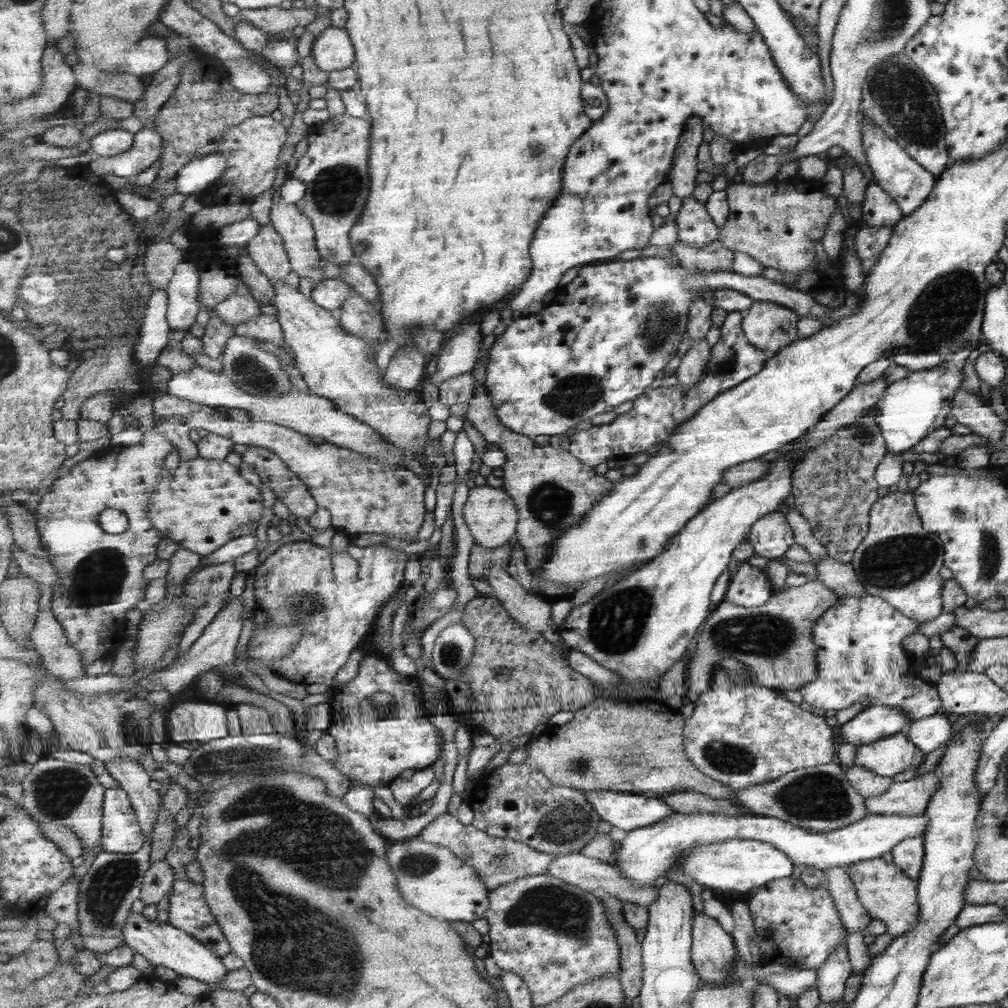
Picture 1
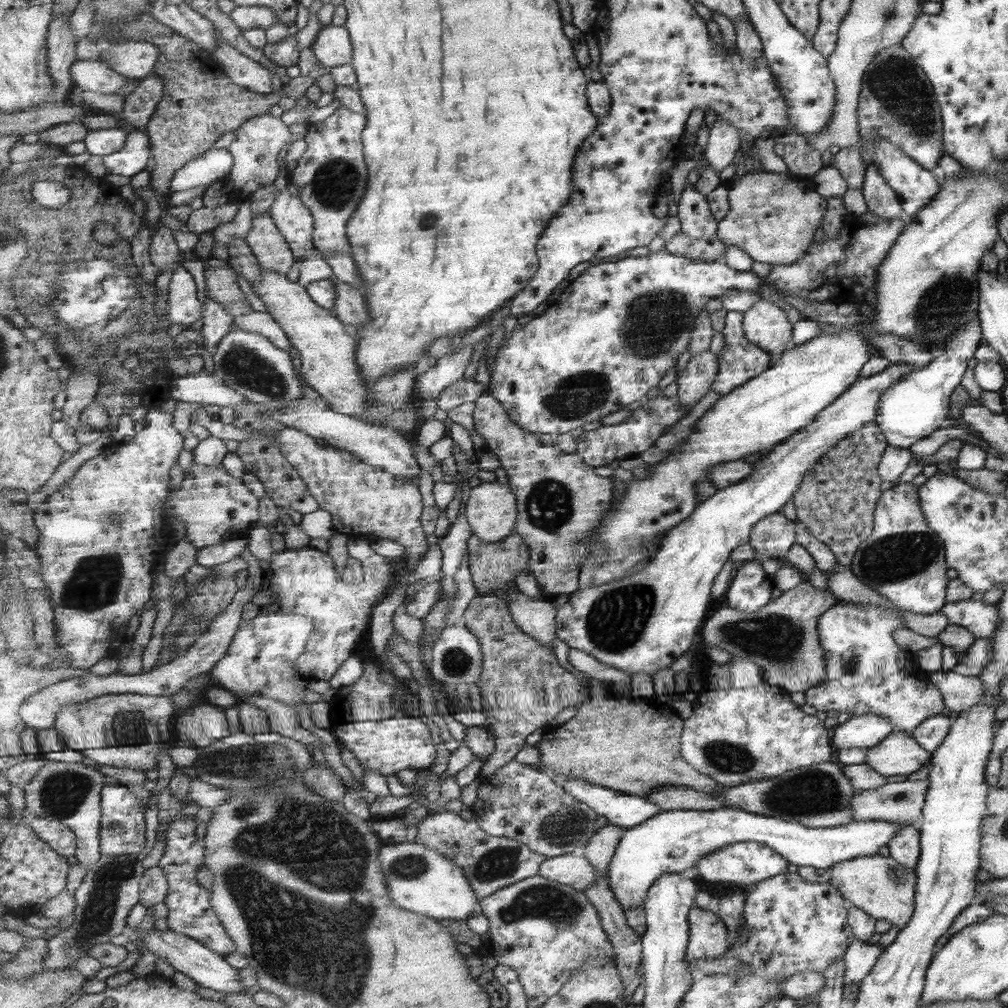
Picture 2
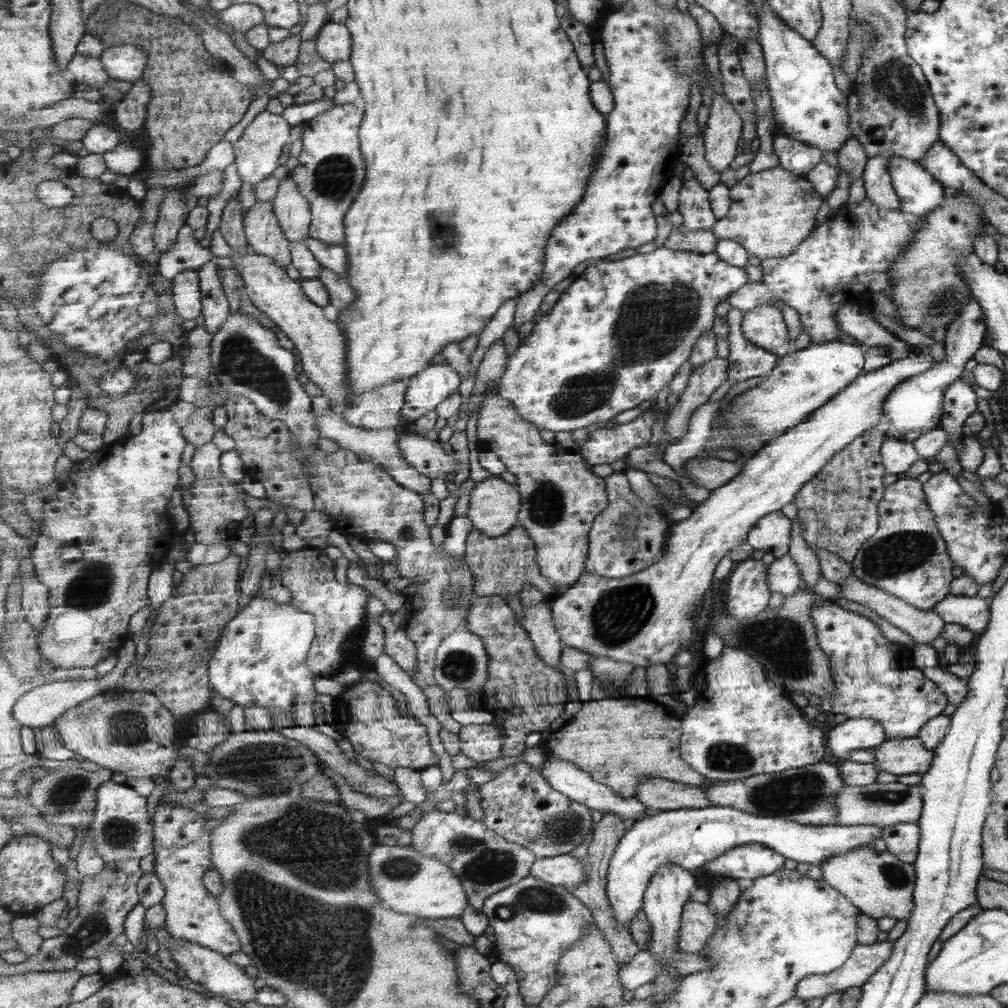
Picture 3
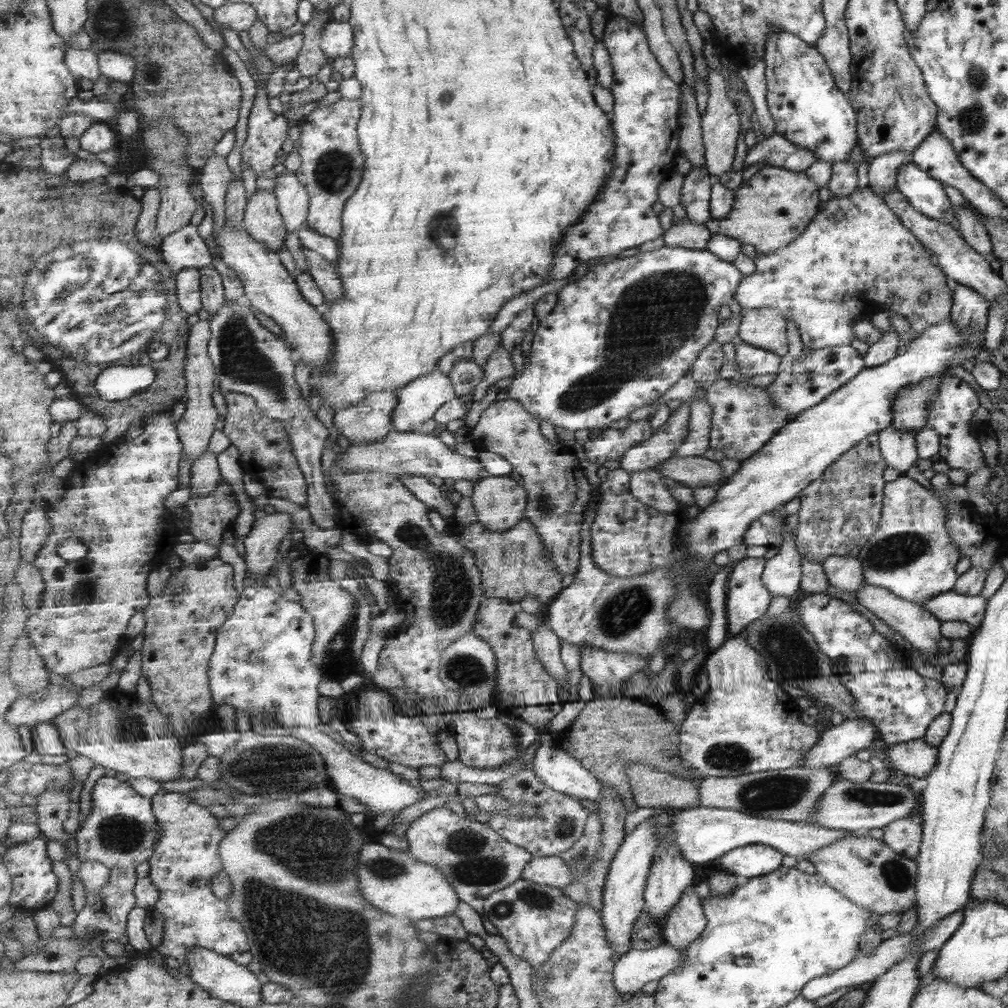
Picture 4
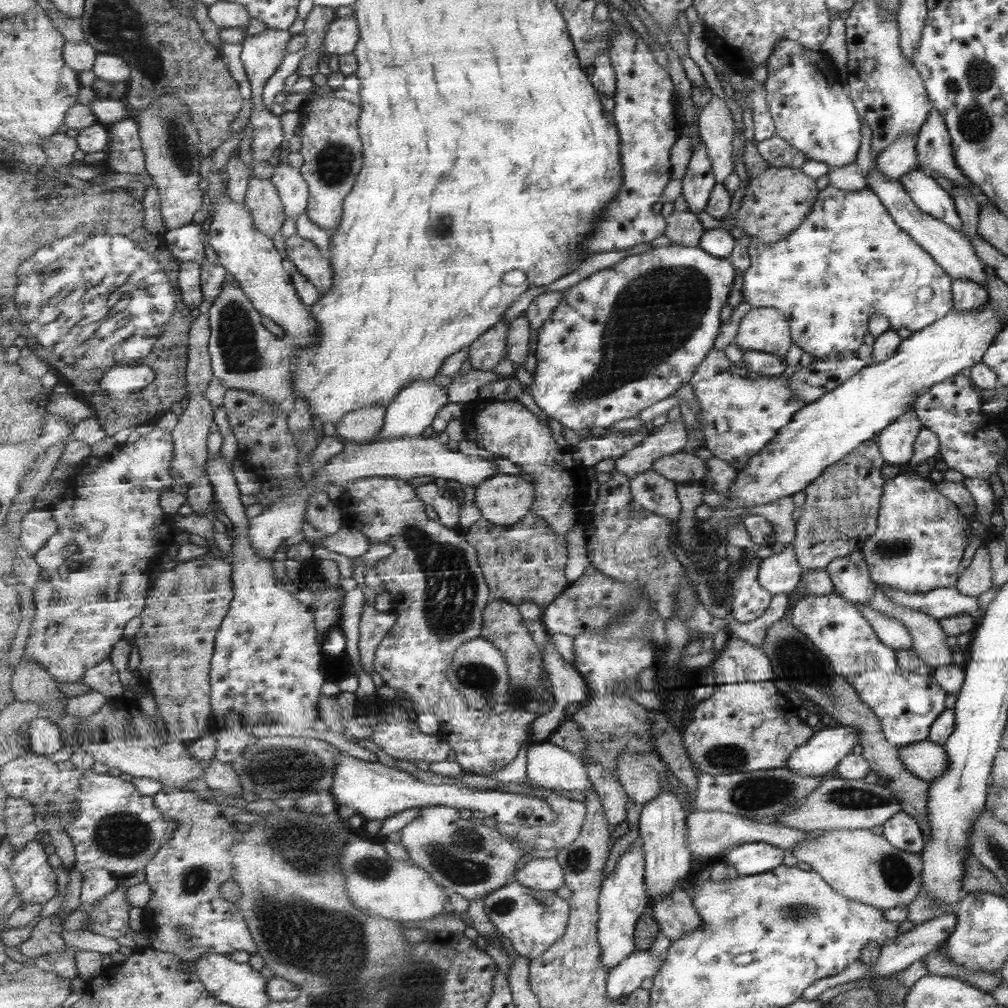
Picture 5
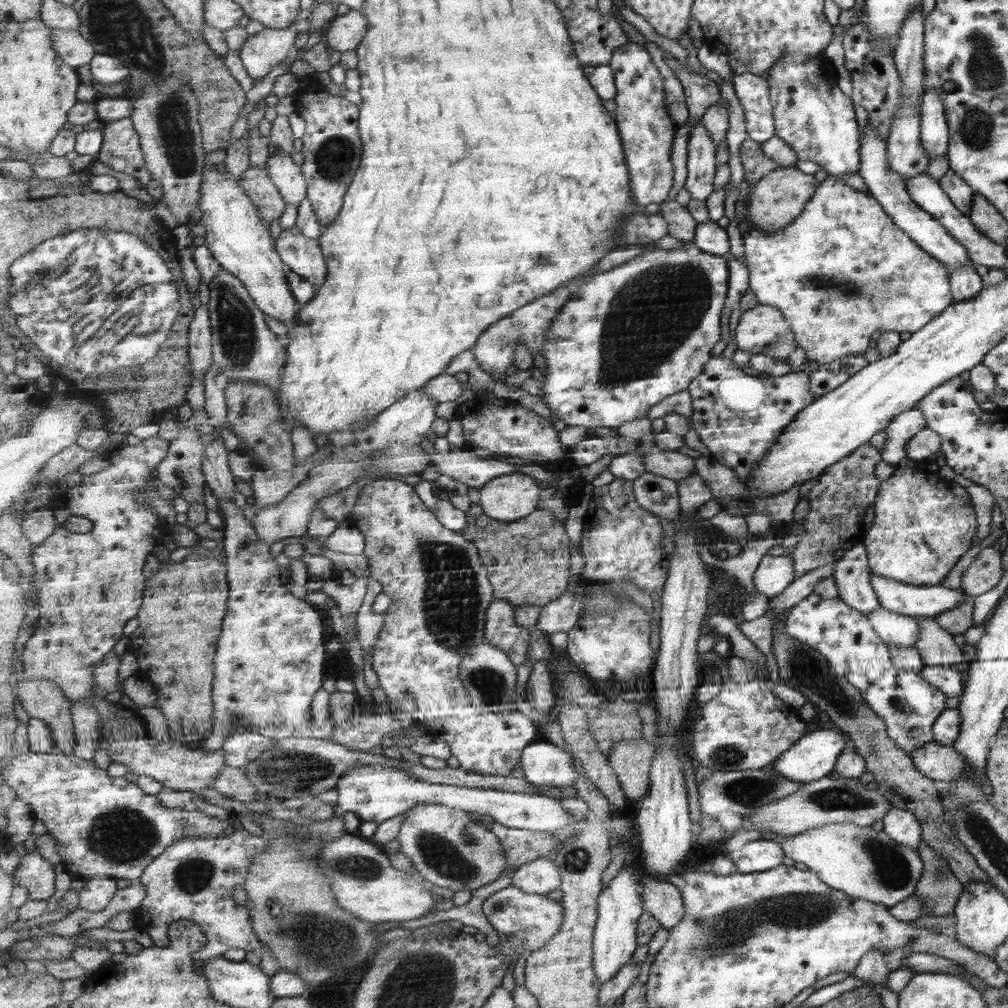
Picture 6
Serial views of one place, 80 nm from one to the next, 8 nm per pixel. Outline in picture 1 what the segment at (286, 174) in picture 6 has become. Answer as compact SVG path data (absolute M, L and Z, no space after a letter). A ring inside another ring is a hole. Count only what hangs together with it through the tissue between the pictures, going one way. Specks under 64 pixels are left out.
M279 200L272 207L272 224L284 238L286 249L292 258L292 270L299 278L313 279L314 286L327 279L322 270L322 256L316 245L314 222L301 210L297 203Z

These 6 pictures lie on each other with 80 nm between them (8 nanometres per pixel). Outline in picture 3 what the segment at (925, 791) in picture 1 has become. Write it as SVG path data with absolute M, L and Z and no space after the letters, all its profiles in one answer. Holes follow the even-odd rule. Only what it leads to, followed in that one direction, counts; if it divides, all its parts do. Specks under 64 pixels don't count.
M897 781L886 784L873 782L866 785L849 786L836 794L836 820L832 822L837 826L880 826L885 828L899 823L916 822L923 808L923 798L920 787L905 785Z

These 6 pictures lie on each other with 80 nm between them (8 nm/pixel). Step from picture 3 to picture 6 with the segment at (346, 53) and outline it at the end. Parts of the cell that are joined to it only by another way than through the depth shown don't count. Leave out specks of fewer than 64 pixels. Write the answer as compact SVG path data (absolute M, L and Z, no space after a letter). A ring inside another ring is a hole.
M350 10L338 16L325 32L324 39L329 50L339 52L356 51L368 36L368 18L365 13Z

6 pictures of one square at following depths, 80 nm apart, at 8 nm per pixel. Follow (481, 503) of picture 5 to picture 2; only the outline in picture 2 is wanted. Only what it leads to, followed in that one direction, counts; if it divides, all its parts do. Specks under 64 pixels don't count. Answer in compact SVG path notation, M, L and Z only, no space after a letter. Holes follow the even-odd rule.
M487 482L468 490L464 507L474 534L483 542L497 544L515 532L518 498L506 484Z

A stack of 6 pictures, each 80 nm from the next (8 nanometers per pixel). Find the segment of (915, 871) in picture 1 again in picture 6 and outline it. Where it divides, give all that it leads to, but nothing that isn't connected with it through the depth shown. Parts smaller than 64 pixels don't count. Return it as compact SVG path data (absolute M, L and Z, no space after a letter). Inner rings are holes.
M899 807L887 809L882 816L882 830L897 843L916 850L923 843L920 821L911 811Z

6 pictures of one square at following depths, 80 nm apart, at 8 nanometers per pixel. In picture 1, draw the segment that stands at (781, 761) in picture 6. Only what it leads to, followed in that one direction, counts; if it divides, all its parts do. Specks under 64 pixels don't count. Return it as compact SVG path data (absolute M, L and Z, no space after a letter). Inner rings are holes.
M869 706L861 709L839 728L839 736L847 744L871 744L892 734L904 732L908 718L902 710L888 706Z

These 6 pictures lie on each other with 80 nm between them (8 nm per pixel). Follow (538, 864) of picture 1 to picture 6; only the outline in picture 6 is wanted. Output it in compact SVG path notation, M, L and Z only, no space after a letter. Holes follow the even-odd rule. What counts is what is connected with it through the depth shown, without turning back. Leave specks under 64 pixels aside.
M421 803L403 815L406 817L397 838L401 843L400 851L411 859L419 875L432 886L445 887L457 893L463 889L473 892L497 880L504 871L507 861L500 838L491 829L472 821L464 810L443 803Z

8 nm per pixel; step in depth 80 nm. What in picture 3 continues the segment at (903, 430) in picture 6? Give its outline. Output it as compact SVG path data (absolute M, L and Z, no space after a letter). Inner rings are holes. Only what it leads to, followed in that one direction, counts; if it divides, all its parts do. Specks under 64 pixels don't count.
M885 436L880 455L883 456L884 474L895 474L899 477L907 475L909 469L919 459L911 442L901 442L889 436Z

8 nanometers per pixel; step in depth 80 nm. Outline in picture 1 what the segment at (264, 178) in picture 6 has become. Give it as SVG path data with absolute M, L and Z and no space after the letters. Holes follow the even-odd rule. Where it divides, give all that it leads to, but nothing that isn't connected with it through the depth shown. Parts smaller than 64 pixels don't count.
M271 223L260 225L258 233L247 242L247 249L258 269L271 281L284 281L293 271L284 238Z

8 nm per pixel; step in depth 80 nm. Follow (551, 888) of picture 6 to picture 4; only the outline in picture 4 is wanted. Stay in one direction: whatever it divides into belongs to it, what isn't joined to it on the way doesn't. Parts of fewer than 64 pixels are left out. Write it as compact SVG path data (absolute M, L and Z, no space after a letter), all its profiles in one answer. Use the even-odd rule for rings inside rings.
M534 856L524 868L522 878L535 884L559 889L564 889L575 882L571 869L560 856Z

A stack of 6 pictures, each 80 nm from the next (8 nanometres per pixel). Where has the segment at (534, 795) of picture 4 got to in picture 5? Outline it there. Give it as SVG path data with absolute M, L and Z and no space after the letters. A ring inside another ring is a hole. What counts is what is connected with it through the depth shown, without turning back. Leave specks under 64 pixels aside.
M549 793L543 796L550 806L555 809L558 819L547 826L521 826L498 823L499 832L511 836L513 839L521 839L523 842L534 846L534 850L551 850L572 845L584 828L588 817L586 803L565 798L558 793Z

